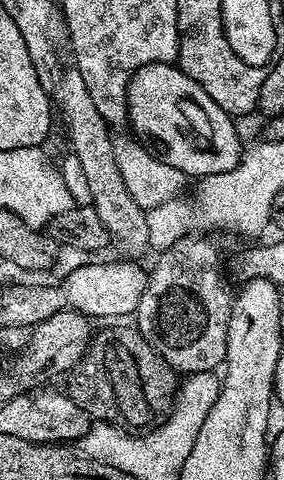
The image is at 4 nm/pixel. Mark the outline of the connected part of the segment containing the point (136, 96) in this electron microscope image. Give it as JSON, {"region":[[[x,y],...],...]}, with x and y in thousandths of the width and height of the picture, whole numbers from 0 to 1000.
{"region":[[[539,129],[472,148],[458,173],[444,177],[444,233],[451,263],[461,263],[468,285],[496,292],[535,319],[577,342],[599,342],[634,352],[648,363],[683,375],[708,375],[803,358],[838,338],[859,319],[859,302],[838,290],[838,271],[824,265],[827,248],[690,167],[644,154],[623,135],[588,129]]]}

